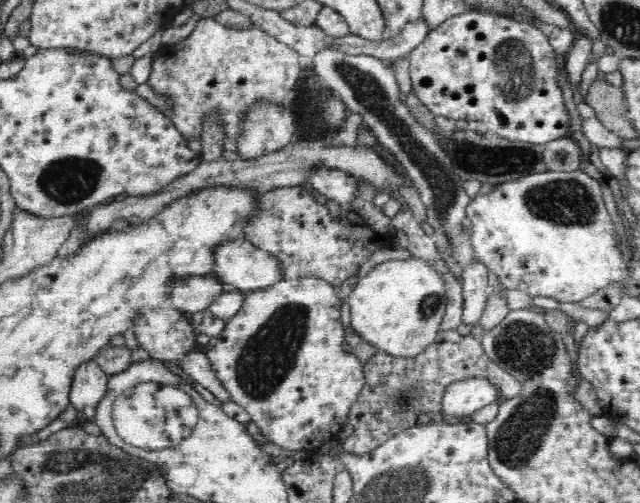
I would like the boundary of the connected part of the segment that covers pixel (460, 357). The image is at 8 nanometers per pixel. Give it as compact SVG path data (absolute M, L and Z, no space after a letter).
M442 329L434 343L414 356L402 357L377 350L364 364L363 374L362 391L359 391L348 417L354 432L342 447L354 455L375 451L406 428L416 427L421 413L440 413L444 389L464 377L482 375L492 380L504 400L516 397L524 389L522 382L487 356L481 340L471 335L463 336L458 330Z

